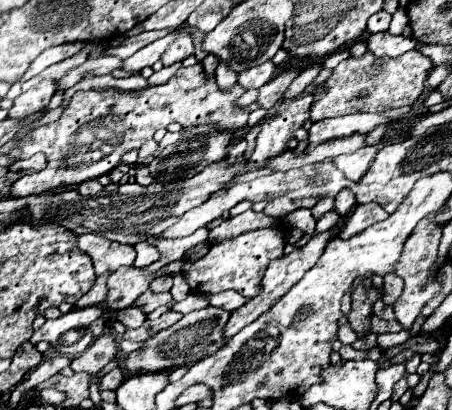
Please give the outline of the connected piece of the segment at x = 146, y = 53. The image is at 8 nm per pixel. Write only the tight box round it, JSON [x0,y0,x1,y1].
[122,32,176,74]

